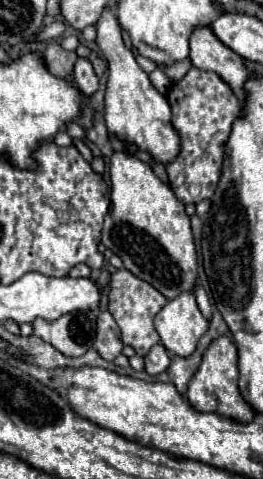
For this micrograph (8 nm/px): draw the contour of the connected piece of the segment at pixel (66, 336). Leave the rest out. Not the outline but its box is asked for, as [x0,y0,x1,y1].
[32,311,96,357]

